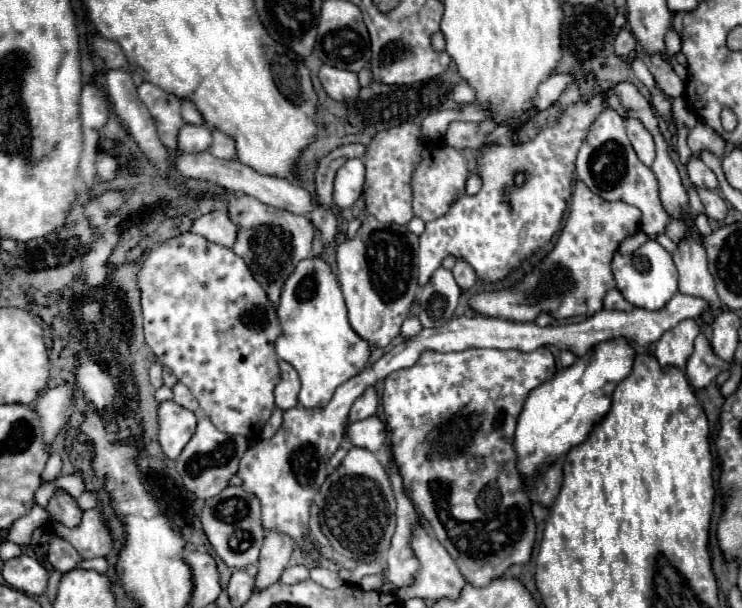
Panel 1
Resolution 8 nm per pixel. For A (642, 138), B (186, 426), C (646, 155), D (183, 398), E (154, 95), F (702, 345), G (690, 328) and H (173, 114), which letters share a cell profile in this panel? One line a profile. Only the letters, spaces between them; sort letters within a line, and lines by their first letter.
A C
B
D
E H
F
G

